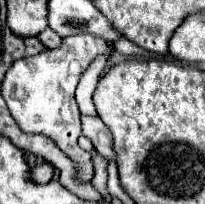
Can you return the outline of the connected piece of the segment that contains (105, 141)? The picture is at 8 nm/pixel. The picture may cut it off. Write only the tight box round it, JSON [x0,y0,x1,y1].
[82,116,114,160]

